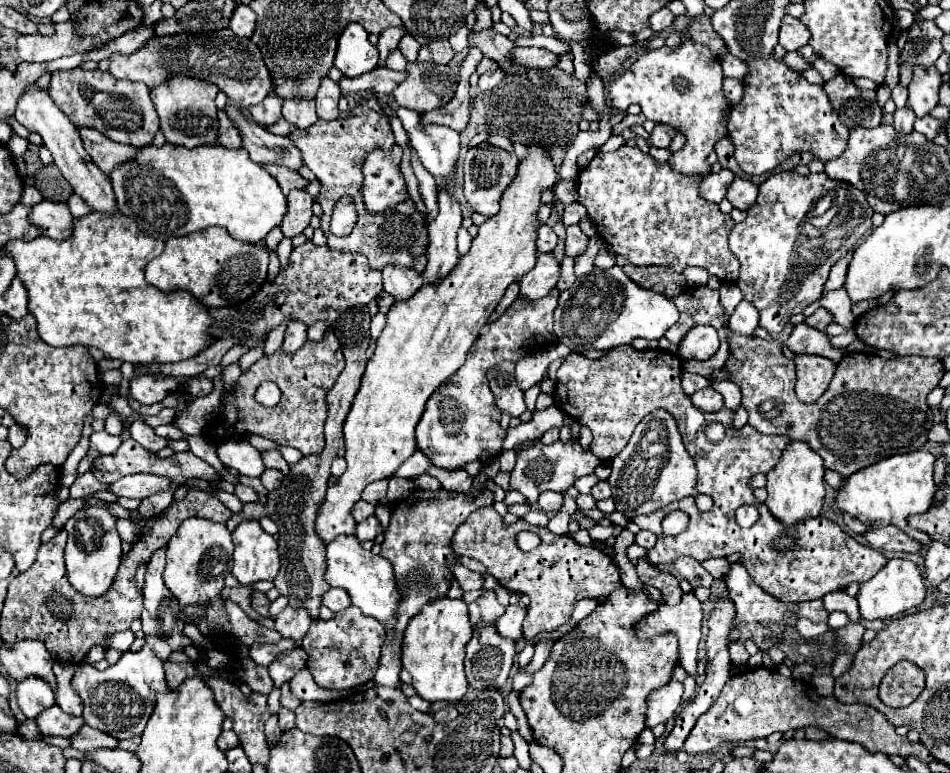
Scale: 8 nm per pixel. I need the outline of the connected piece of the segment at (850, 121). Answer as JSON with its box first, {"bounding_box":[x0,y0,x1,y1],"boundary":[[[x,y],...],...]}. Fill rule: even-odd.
{"bounding_box":[823,73,881,127],"boundary":[[[843,73],[827,81],[823,89],[845,127],[877,127],[881,123],[881,107],[877,105],[875,91],[857,89],[853,83],[845,81]]]}

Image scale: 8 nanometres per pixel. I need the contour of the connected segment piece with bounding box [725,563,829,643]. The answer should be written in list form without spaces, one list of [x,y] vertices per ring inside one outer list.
[[[731,565],[731,569],[729,569],[729,573],[725,575],[725,585],[727,585],[727,589],[729,589],[729,599],[735,603],[735,607],[737,607],[737,615],[735,615],[735,631],[731,633],[731,637],[729,637],[729,641],[733,643],[733,641],[737,641],[739,639],[739,627],[743,625],[743,623],[751,623],[751,621],[755,621],[755,623],[789,623],[791,619],[809,619],[809,621],[813,621],[813,623],[827,623],[827,619],[829,619],[829,611],[823,607],[823,601],[821,599],[813,599],[813,601],[801,601],[801,603],[783,603],[783,601],[779,601],[779,599],[775,599],[775,597],[771,597],[769,593],[765,593],[763,589],[759,589],[753,581],[751,581],[751,577],[749,577],[749,573],[743,569],[743,565]]]

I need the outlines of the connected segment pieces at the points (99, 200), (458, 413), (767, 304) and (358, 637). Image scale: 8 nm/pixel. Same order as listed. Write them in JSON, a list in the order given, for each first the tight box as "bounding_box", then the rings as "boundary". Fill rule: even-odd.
[{"bounding_box":[15,85,117,213],"boundary":[[[33,85],[27,93],[23,93],[23,97],[19,99],[17,111],[15,111],[15,119],[25,125],[29,131],[39,133],[43,137],[45,147],[51,151],[55,165],[61,169],[63,177],[69,181],[69,185],[73,187],[73,191],[93,209],[99,213],[113,213],[117,209],[115,203],[115,193],[111,187],[109,177],[91,161],[91,157],[87,157],[87,151],[81,143],[81,137],[75,129],[75,125],[67,119],[67,115],[63,111],[57,109],[57,105],[51,101],[51,97],[47,95],[47,91],[41,91],[37,85]]]},{"bounding_box":[417,287,557,469],"boundary":[[[557,287],[537,301],[525,301],[523,297],[515,299],[515,303],[495,323],[487,323],[481,329],[461,369],[455,371],[441,387],[435,389],[417,425],[417,447],[427,453],[433,465],[445,469],[459,469],[465,463],[487,461],[501,453],[505,429],[499,427],[501,413],[499,409],[495,409],[493,393],[487,381],[487,371],[499,365],[501,361],[517,363],[521,357],[527,357],[529,353],[551,347],[555,343],[553,311],[557,303]]]},{"bounding_box":[729,171,873,333],"boundary":[[[781,171],[773,173],[759,185],[757,203],[747,211],[747,219],[743,223],[737,223],[729,233],[729,247],[741,263],[737,287],[743,291],[745,299],[759,309],[759,323],[763,329],[767,329],[769,333],[779,333],[785,323],[789,323],[795,307],[799,307],[801,313],[809,303],[821,297],[829,269],[847,253],[847,249],[857,245],[859,239],[871,231],[871,215],[873,209],[867,203],[863,191],[859,191],[851,183],[829,179],[825,173],[797,175],[795,171]],[[825,203],[825,211],[817,213],[817,209],[821,209],[819,205]]]},{"bounding_box":[301,605,385,691],"boundary":[[[351,605],[349,609],[335,613],[335,617],[329,621],[315,619],[307,635],[303,637],[301,647],[309,655],[307,667],[315,683],[323,689],[339,691],[359,687],[375,677],[383,641],[385,641],[385,627],[373,617],[363,615],[361,609],[357,609],[355,605]]]}]

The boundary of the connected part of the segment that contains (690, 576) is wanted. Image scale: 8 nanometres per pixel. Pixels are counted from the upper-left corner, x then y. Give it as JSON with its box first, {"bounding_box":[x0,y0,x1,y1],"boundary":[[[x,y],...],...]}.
{"bounding_box":[675,557,713,589],"boundary":[[[679,557],[675,561],[675,569],[683,579],[687,579],[693,585],[693,589],[711,587],[713,583],[713,577],[703,569],[703,565],[691,557]]]}

